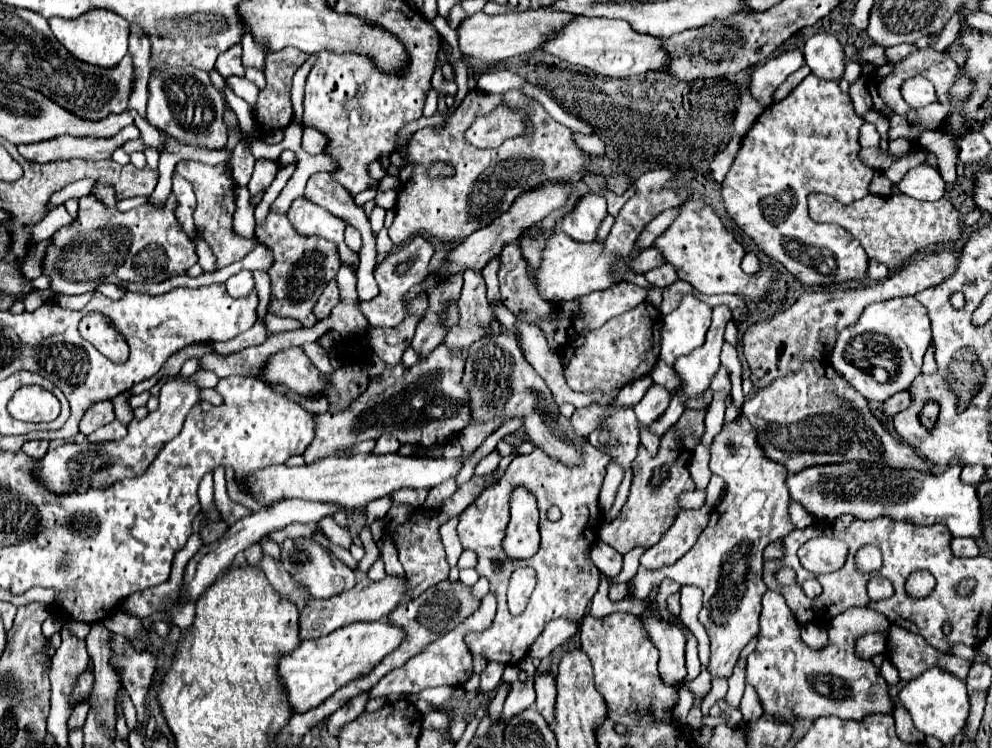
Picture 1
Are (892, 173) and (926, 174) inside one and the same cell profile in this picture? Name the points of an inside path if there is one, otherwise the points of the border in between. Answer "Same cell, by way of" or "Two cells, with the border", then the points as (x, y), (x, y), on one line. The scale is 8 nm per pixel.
Two cells, with the border (897, 184), (904, 178), (904, 175), (906, 175), (906, 173), (908, 173), (908, 171), (910, 169), (913, 169), (916, 165)

